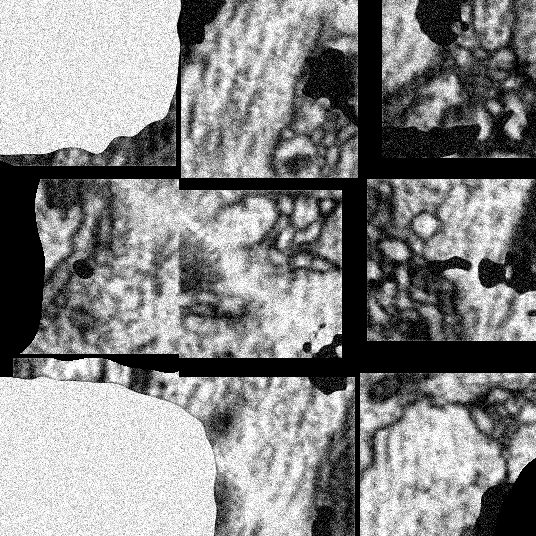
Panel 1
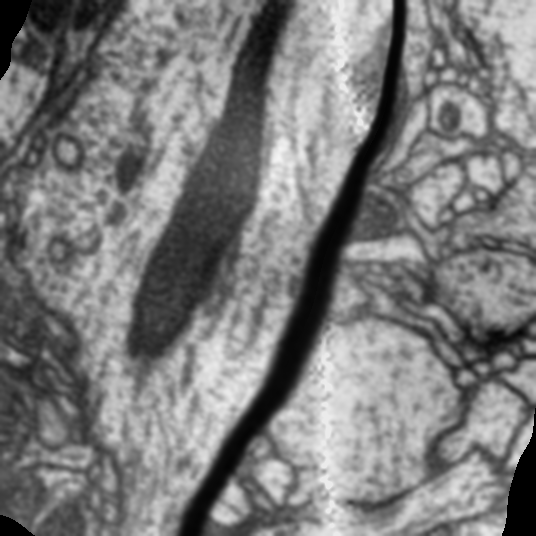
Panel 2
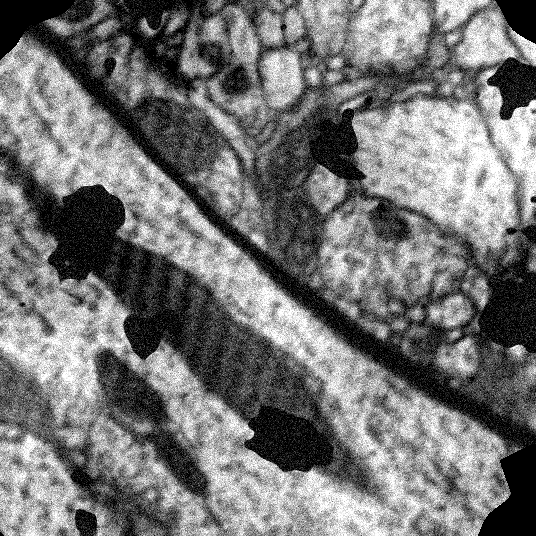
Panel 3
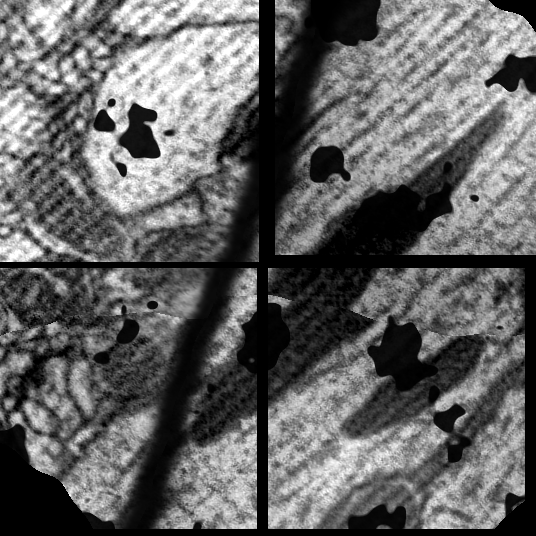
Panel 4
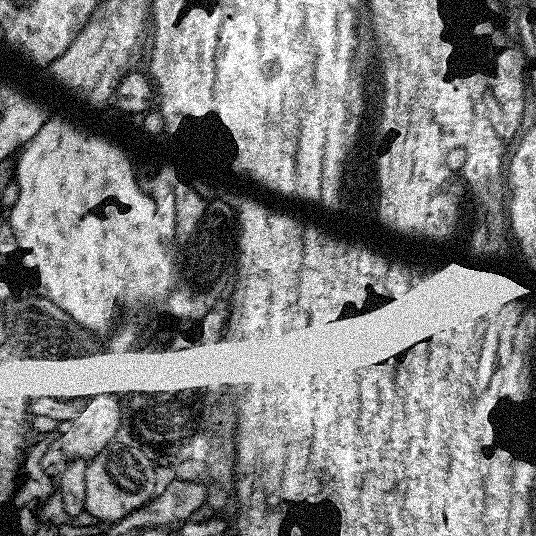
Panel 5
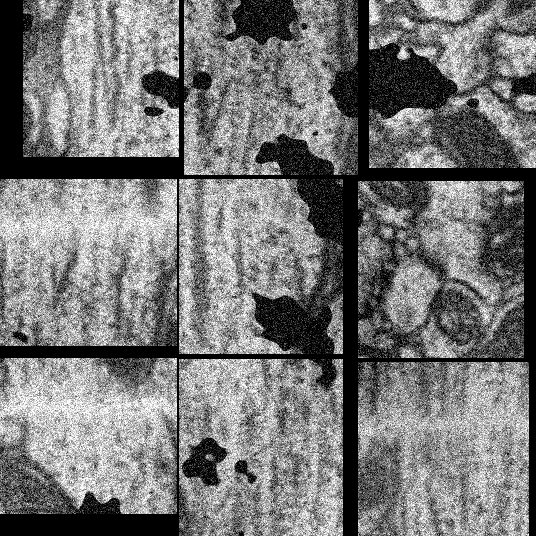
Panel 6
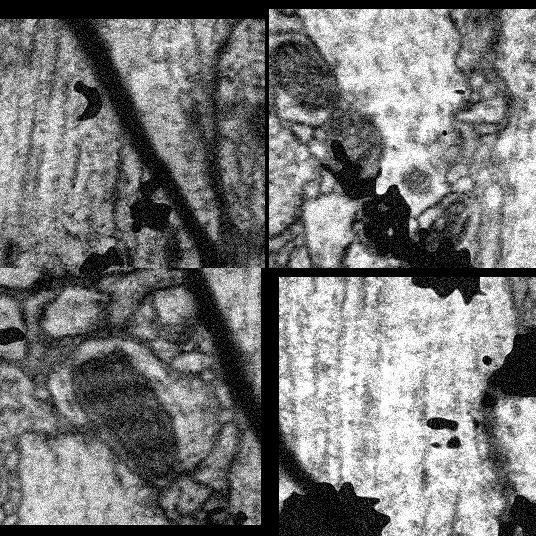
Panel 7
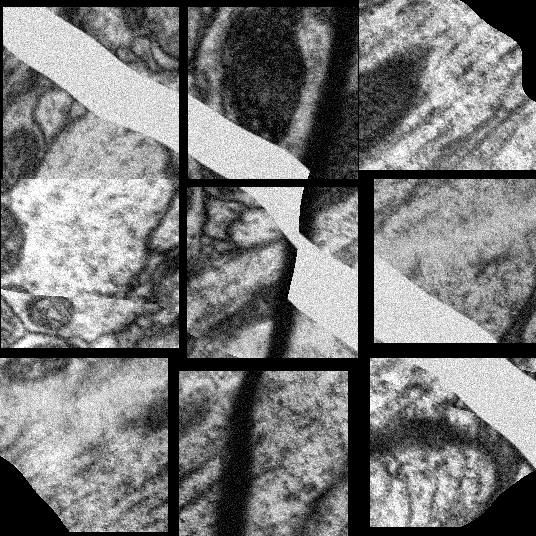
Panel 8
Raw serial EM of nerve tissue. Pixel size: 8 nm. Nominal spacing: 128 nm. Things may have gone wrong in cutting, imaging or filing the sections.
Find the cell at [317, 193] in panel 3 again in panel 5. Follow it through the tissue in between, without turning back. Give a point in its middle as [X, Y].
[190, 209]

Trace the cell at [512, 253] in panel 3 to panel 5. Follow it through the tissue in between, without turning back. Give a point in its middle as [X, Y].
[90, 245]

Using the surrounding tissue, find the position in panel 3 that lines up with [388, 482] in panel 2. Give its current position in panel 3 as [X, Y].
[527, 206]

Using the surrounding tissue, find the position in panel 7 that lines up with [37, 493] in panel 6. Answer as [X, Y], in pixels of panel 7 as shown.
[315, 70]

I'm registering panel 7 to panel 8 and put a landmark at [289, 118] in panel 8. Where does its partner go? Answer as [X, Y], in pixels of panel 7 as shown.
[168, 429]

